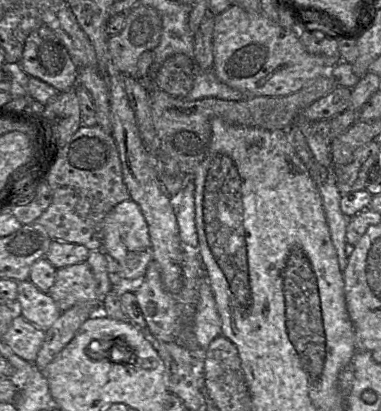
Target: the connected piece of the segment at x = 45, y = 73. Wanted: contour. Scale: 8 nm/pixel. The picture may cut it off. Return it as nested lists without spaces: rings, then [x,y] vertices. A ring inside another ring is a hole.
[[[45,24],[27,37],[19,64],[29,77],[38,78],[59,92],[74,90],[78,83],[78,67],[60,38]]]

